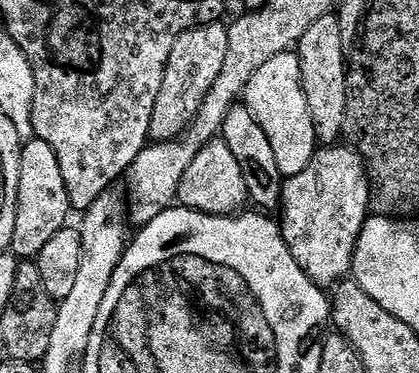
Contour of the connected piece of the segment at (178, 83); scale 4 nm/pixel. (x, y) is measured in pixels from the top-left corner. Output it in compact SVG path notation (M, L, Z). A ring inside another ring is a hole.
M223 23L199 25L182 33L177 43L173 43L165 79L161 79L161 92L157 94L157 107L153 107L152 142L176 140L193 123L213 87L213 79L217 79L225 63L225 50L229 48L227 31L228 26Z

